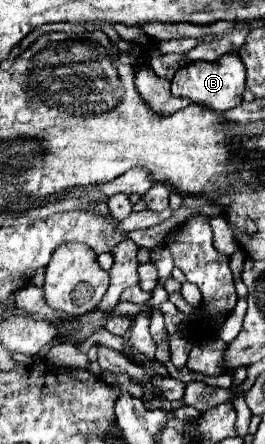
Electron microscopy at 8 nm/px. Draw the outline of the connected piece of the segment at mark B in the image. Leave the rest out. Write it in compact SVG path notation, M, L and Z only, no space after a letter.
M236 54L220 56L214 62L192 62L186 68L180 68L172 78L172 94L190 98L194 104L202 104L204 108L214 108L214 112L224 112L242 102L246 82L246 68Z

